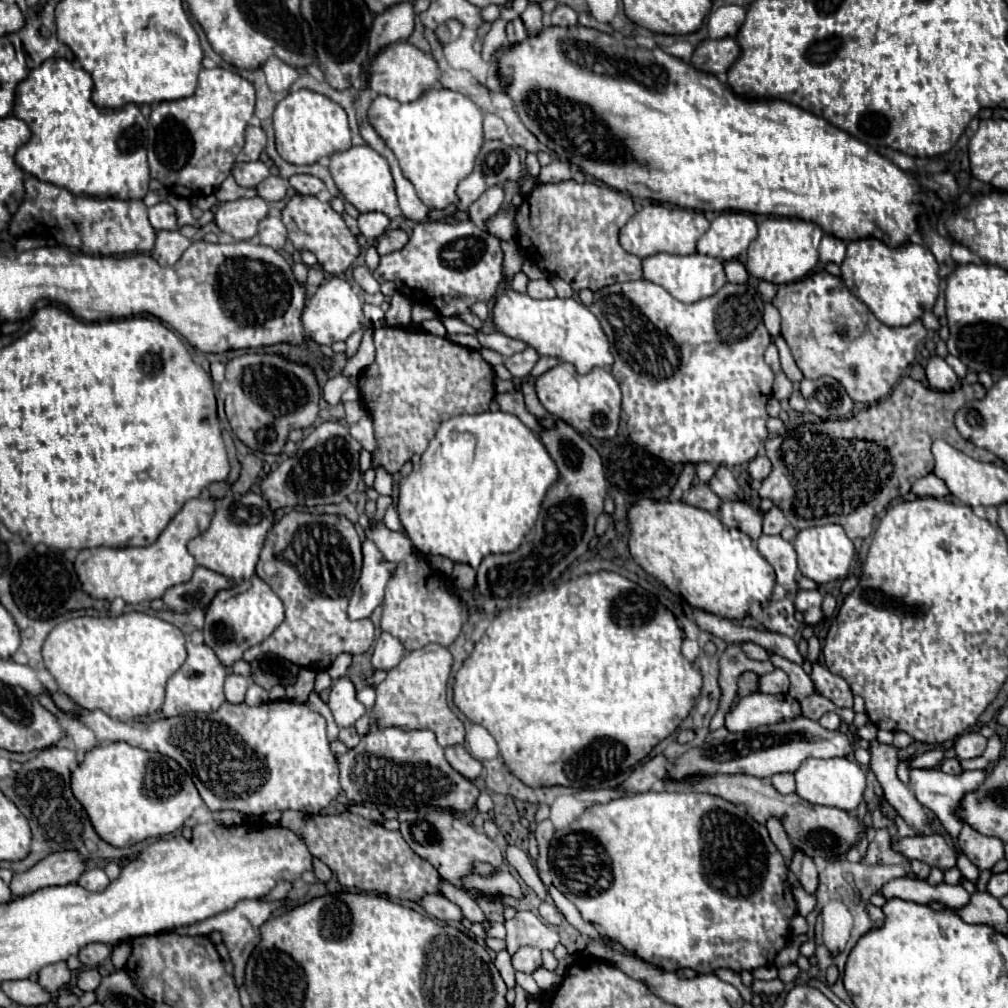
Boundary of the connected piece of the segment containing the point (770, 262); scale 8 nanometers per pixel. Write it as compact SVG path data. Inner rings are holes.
M767 217L759 225L757 239L747 249L747 271L757 279L771 281L771 283L791 283L803 279L819 261L817 247L823 237L823 231L817 223L803 221L803 219L781 219L781 217Z

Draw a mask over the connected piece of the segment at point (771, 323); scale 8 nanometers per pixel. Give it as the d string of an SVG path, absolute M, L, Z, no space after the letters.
M767 303L765 305L765 311L763 311L763 315L765 315L765 327L767 327L767 331L769 331L769 335L775 339L777 335L779 335L779 323L781 323L781 317L779 317L779 311L771 305L771 303Z

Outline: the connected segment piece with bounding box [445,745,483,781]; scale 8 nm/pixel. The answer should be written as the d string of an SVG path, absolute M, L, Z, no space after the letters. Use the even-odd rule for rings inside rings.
M463 745L447 747L447 749L445 749L445 757L447 757L449 765L451 765L457 773L461 773L463 777L467 777L467 779L471 779L471 781L475 781L475 779L481 775L481 771L483 771L481 761L473 759Z

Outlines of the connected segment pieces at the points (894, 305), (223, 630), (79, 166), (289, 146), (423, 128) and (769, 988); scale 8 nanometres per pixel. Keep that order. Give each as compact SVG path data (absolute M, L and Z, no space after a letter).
M873 237L849 241L845 261L841 263L841 279L847 289L889 327L905 327L921 319L923 313L933 309L939 295L937 261L929 249L915 243L891 249Z
M253 575L251 579L245 579L239 585L223 589L215 595L205 613L205 627L203 627L205 645L215 651L223 667L231 669L237 661L243 659L243 653L249 647L265 641L283 623L283 619L285 611L281 599L271 591L271 587L265 581Z
M47 59L41 67L33 69L15 91L13 115L23 119L31 129L31 139L19 147L15 163L29 175L67 187L75 195L89 197L117 197L117 199L143 199L149 191L149 165L145 141L145 117L135 103L125 109L101 109L91 101L93 79L87 71L67 59Z
M307 89L289 93L277 105L273 113L273 129L279 155L293 165L311 165L317 163L321 157L329 157L351 147L351 131L345 111L325 95Z
M431 89L413 103L399 103L379 95L369 107L369 123L395 153L403 175L413 183L417 197L433 209L457 203L457 183L471 175L475 157L483 145L483 115L479 107L451 89Z
M773 979L773 981L753 981L751 987L755 993L763 993L763 995L779 995L783 991L783 981L781 979Z

